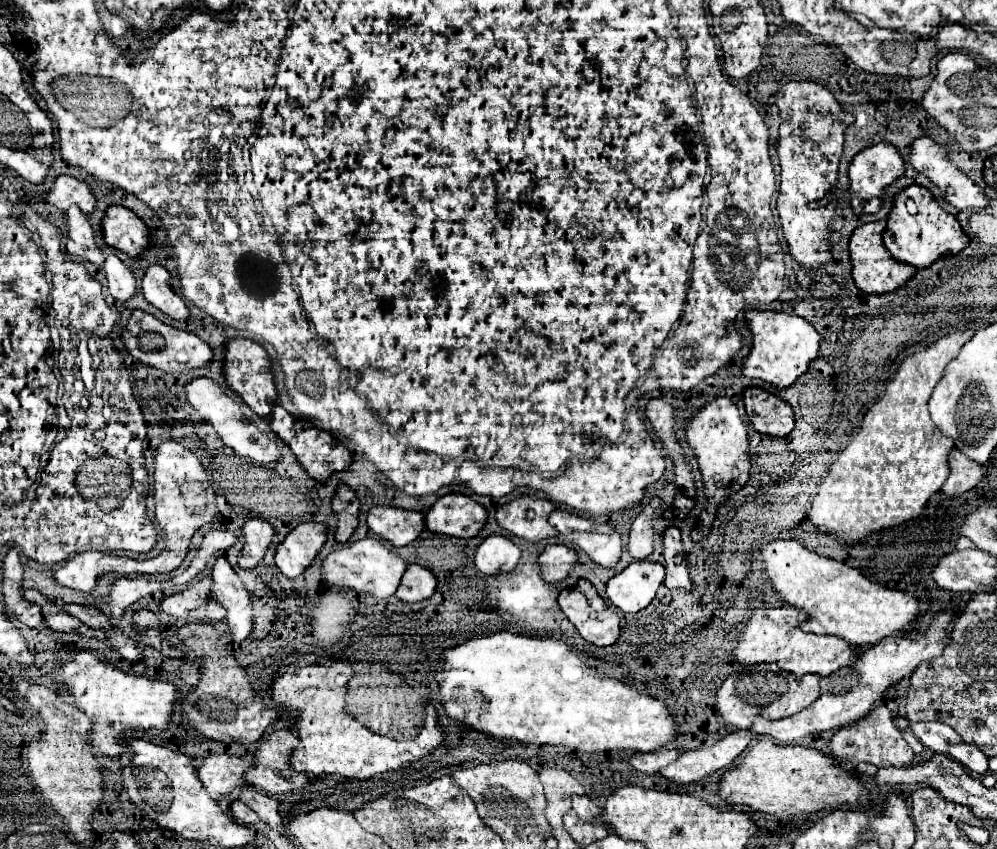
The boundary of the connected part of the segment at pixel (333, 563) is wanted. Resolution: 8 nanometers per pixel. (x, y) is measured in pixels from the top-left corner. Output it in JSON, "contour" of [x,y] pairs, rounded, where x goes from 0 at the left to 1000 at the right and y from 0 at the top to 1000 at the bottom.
{"contour":[[[365,634],[365,636],[359,636],[355,641],[337,645],[327,655],[327,660],[323,664],[325,678],[331,688],[335,688],[339,693],[367,697],[367,700],[377,702],[377,704],[395,702],[407,669],[409,669],[407,662],[401,655],[393,653],[389,645],[385,645],[381,641],[381,636],[377,636],[377,634]]]}

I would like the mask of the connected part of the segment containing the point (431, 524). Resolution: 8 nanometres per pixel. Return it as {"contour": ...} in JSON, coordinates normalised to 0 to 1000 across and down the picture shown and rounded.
{"contour":[[[449,582],[427,605],[427,622],[437,629],[475,634],[485,622],[487,610],[489,605],[483,594],[463,582]]]}

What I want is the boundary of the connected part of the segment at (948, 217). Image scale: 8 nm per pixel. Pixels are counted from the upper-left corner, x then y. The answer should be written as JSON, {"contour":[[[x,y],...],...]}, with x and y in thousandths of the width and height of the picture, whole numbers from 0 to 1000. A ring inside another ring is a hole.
{"contour":[[[915,219],[913,221],[913,233],[919,238],[919,243],[923,247],[919,254],[911,252],[909,233],[911,233],[909,226],[901,229],[897,245],[891,254],[891,269],[887,273],[887,290],[893,294],[893,299],[899,306],[903,306],[907,311],[915,311],[919,316],[931,316],[933,311],[937,311],[945,302],[959,302],[963,294],[969,292],[973,280],[967,276],[963,261],[959,259],[957,252],[951,252],[937,236],[937,231],[931,221],[927,221],[927,219]]]}

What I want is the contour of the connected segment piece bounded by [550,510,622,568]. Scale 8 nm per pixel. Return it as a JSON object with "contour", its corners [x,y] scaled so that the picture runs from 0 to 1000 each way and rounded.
{"contour":[[[564,601],[554,603],[552,617],[578,645],[586,648],[598,664],[616,669],[624,655],[624,634],[612,617],[576,608]]]}

